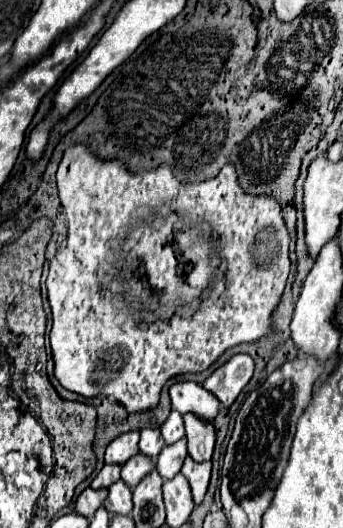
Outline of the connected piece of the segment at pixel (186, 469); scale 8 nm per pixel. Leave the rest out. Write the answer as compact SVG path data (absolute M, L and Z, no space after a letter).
M187 458L185 464L183 464L183 468L181 468L181 474L189 480L193 502L201 504L203 496L207 492L207 486L209 486L211 462L193 462L191 458Z

